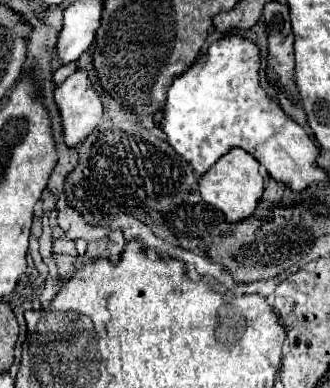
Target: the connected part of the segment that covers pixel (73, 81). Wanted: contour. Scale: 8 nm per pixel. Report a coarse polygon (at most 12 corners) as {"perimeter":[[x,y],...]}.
{"perimeter":[[87,72],[55,88],[63,142],[75,148],[103,116]]}

